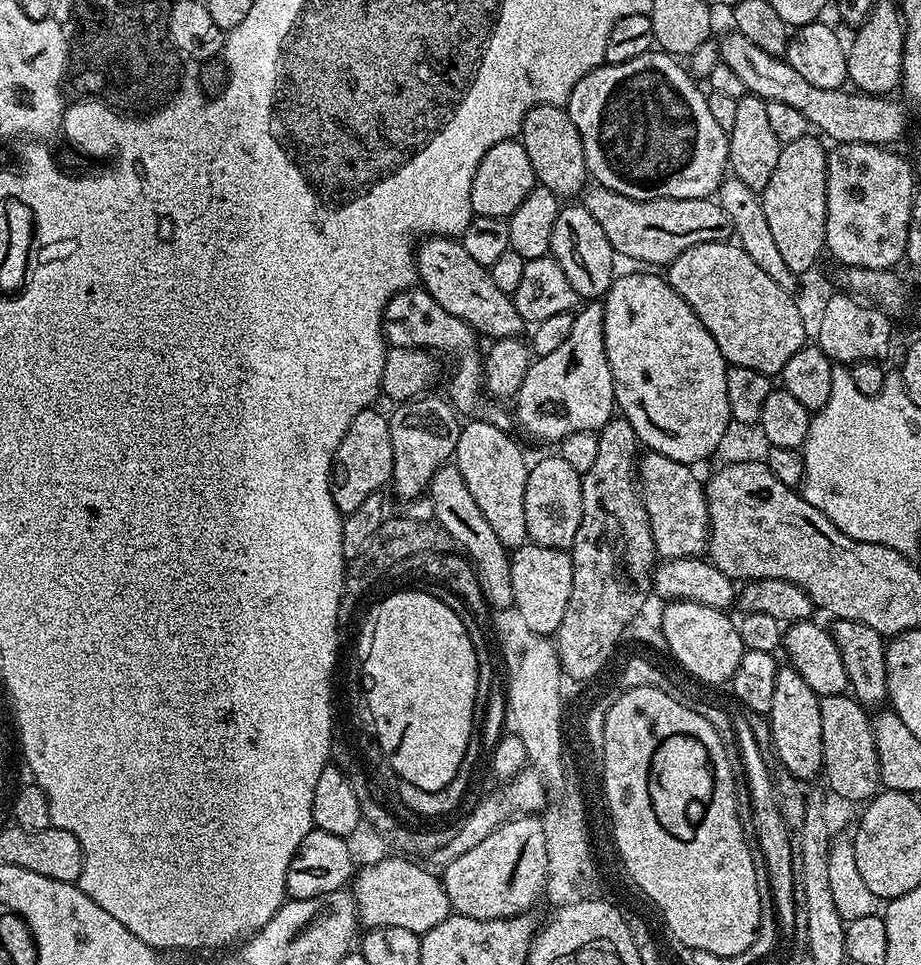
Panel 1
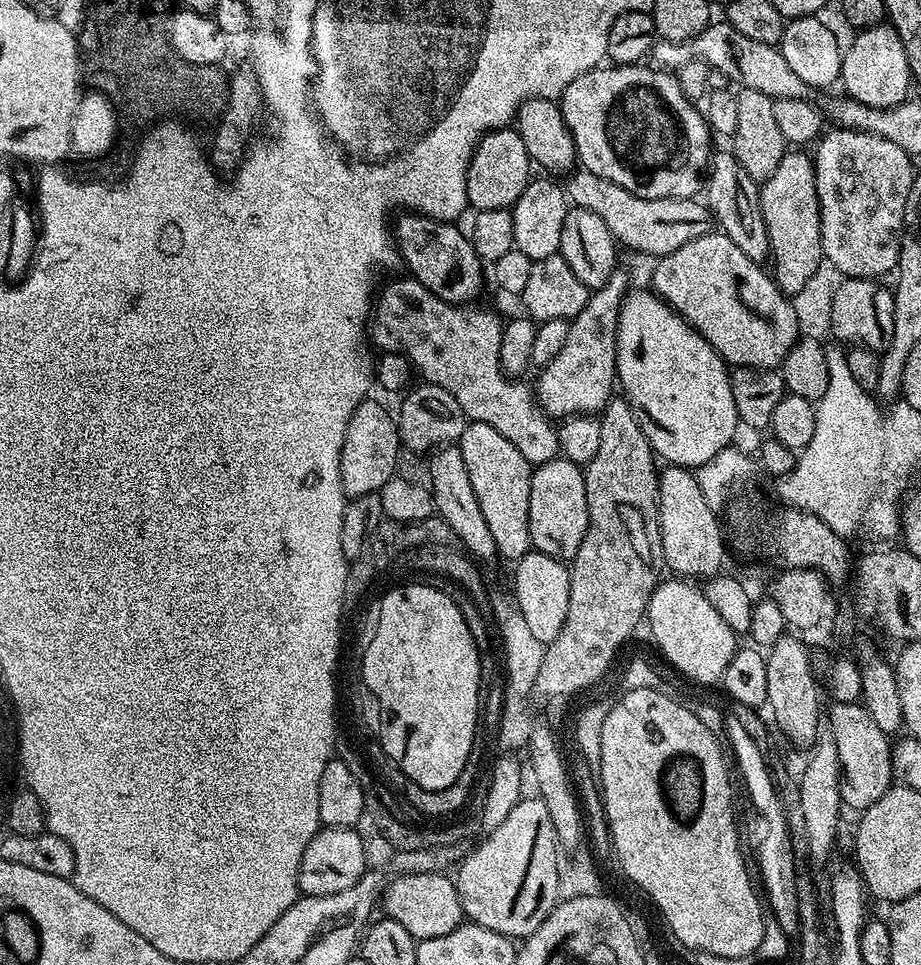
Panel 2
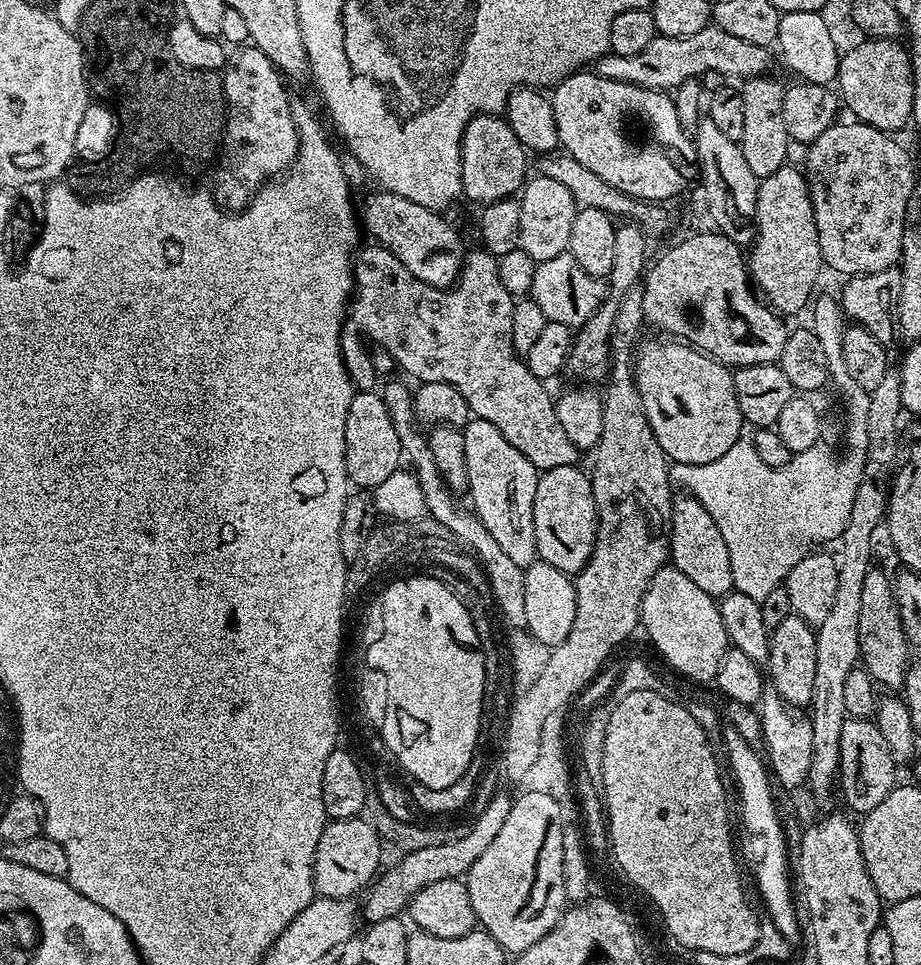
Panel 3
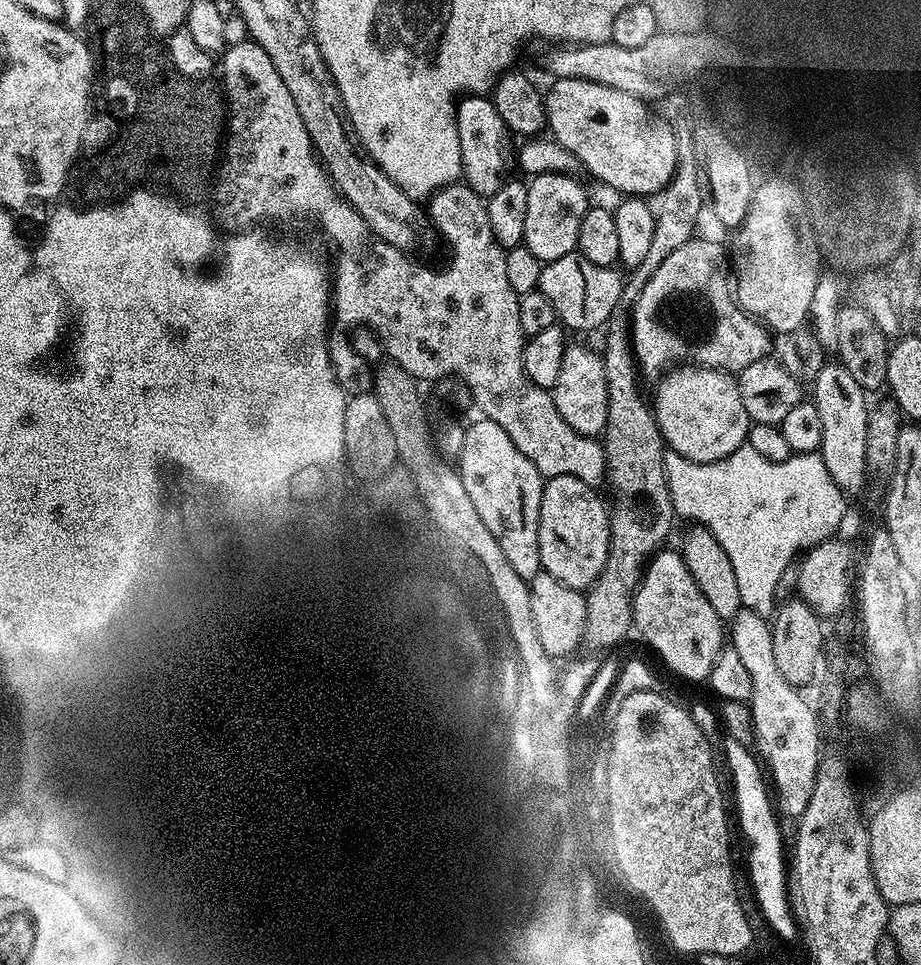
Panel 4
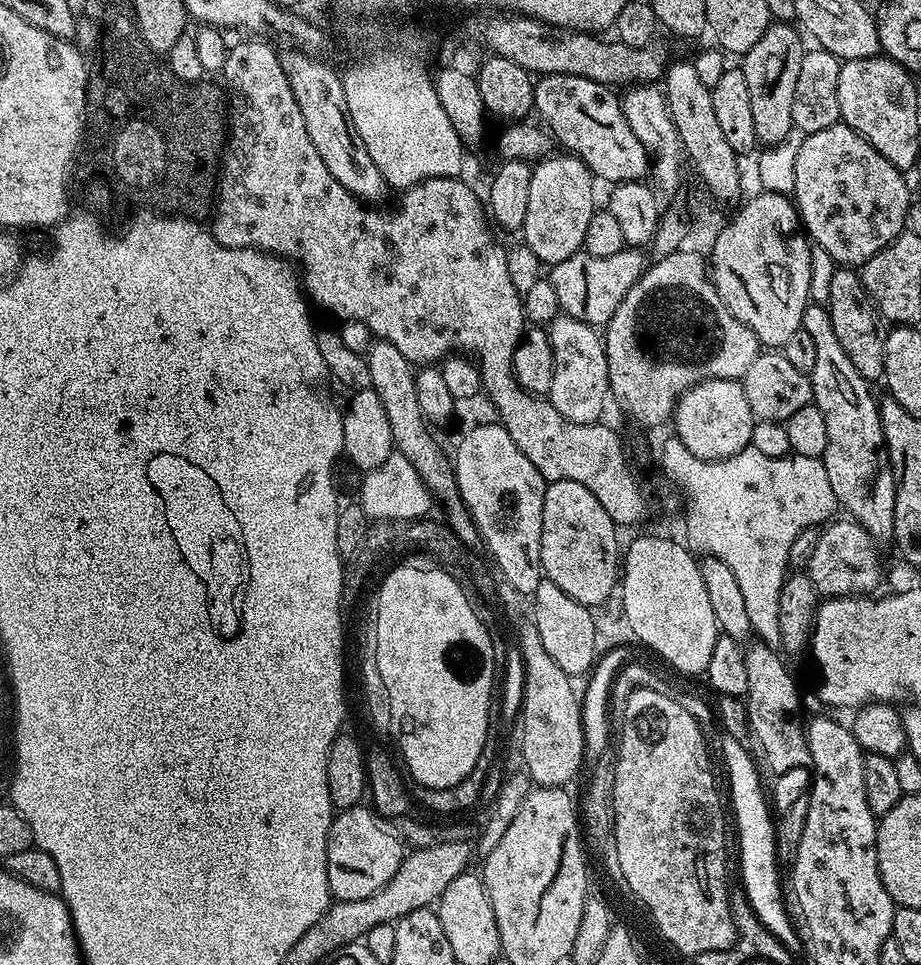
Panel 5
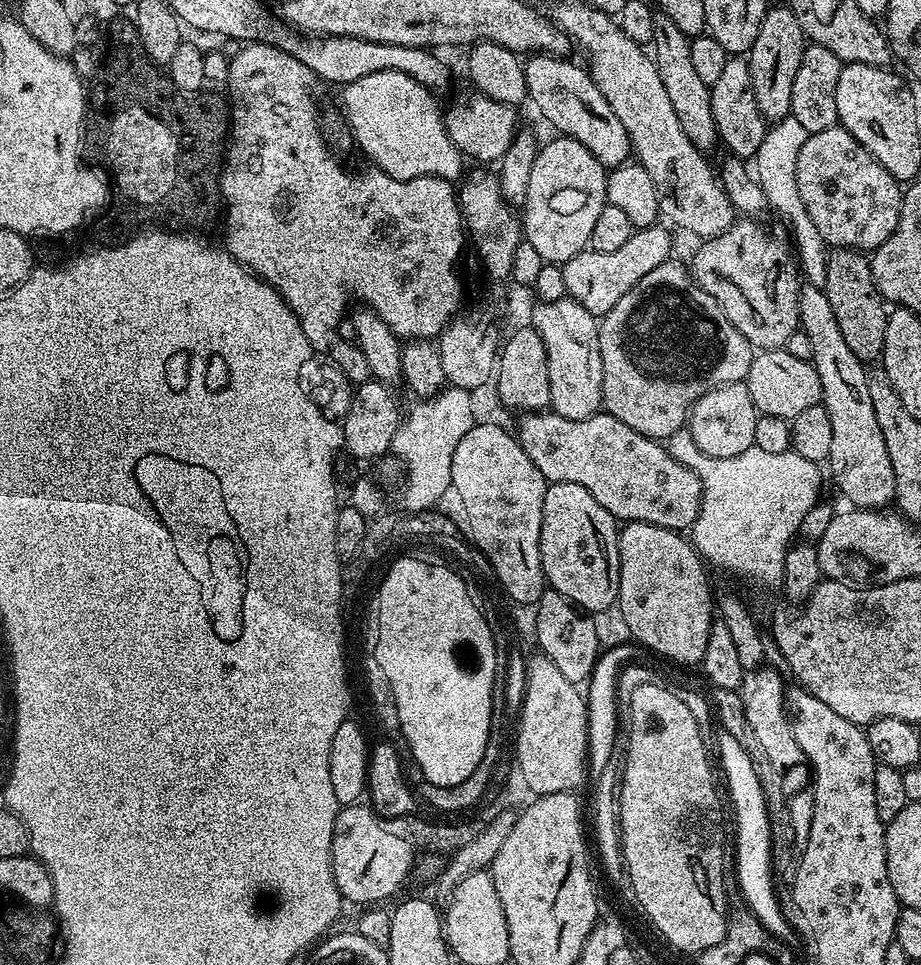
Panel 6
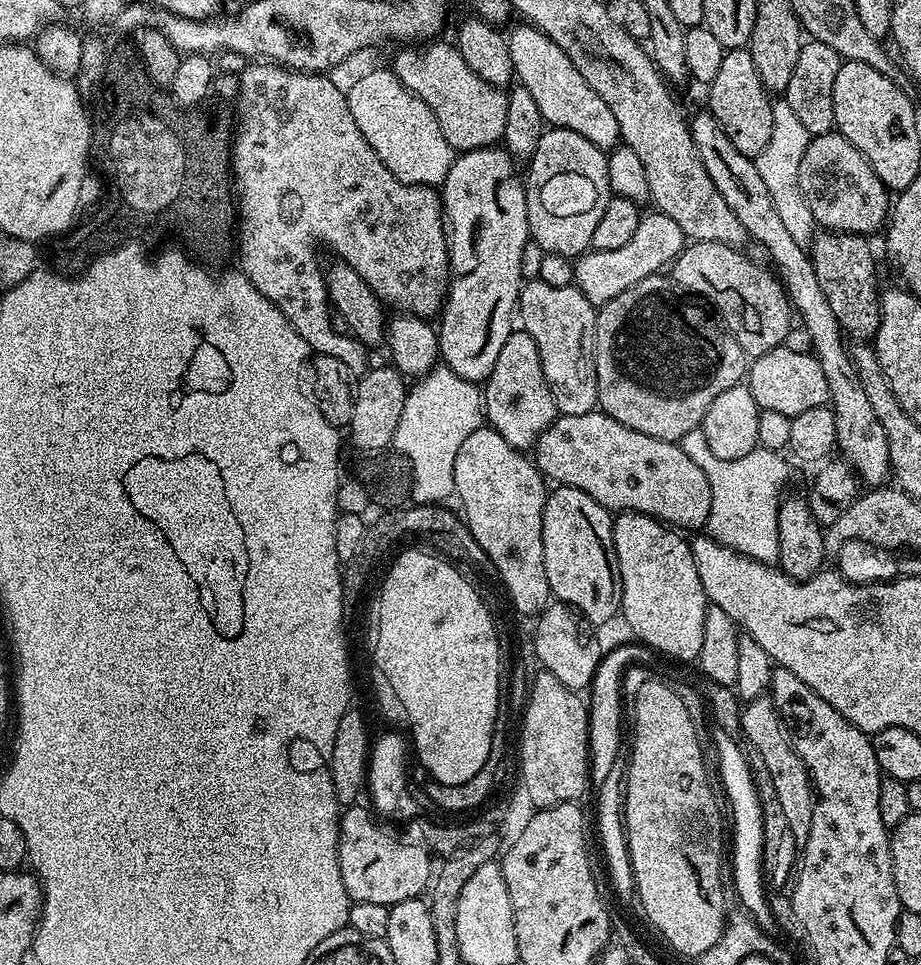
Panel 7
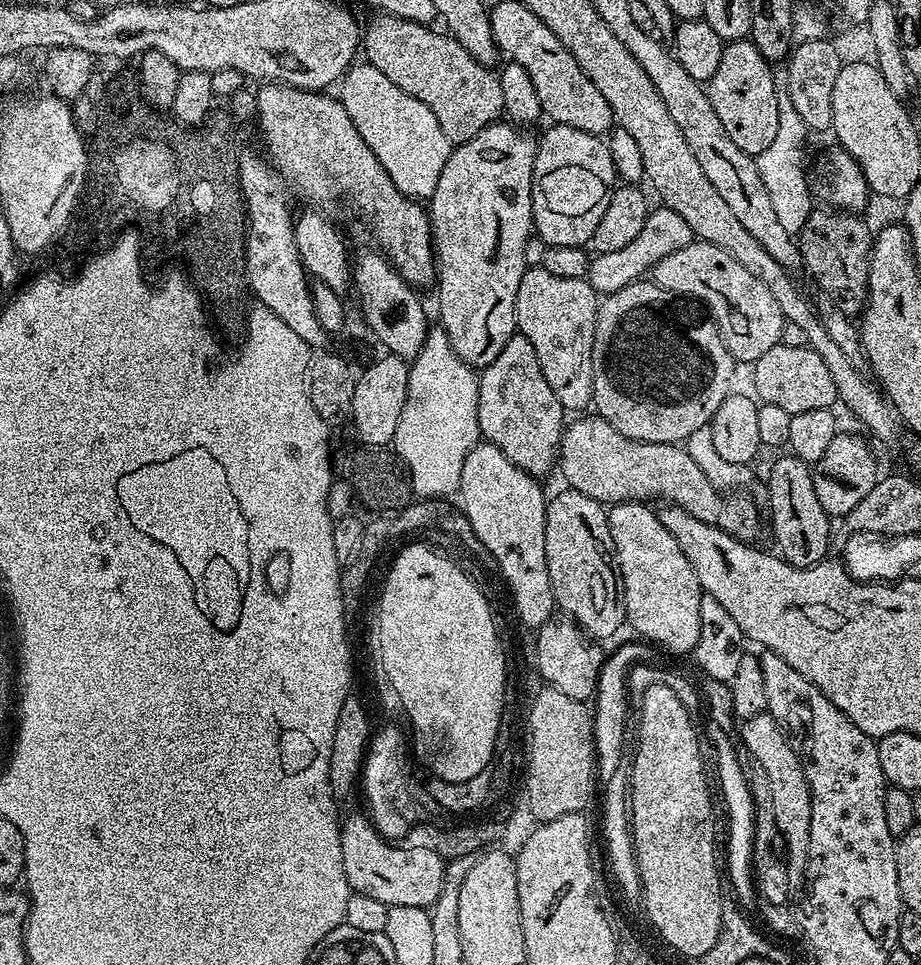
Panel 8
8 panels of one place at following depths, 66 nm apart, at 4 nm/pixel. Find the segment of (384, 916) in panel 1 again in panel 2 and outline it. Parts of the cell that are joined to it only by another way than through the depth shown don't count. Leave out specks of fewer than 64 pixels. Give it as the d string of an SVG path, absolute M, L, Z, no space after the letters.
M440 872L410 873L398 876L397 880L388 889L387 887L383 889L382 900L384 896L384 908L388 911L385 913L394 922L402 922L402 926L406 926L406 930L410 930L410 934L416 941L419 942L426 938L442 938L442 934L450 934L450 930L454 930L465 919L462 902L458 898L456 881L451 875Z

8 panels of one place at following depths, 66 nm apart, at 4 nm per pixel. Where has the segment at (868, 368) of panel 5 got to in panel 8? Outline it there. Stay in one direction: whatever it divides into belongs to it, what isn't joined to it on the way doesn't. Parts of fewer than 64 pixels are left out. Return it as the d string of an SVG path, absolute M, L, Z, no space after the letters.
M817 207L806 218L806 226L798 234L800 246L800 259L803 267L808 267L810 275L816 279L819 291L839 306L848 316L856 318L864 311L868 303L868 263L872 261L872 245L874 243L873 229L868 229L864 220L859 220L859 215L848 210L829 210L827 207Z

